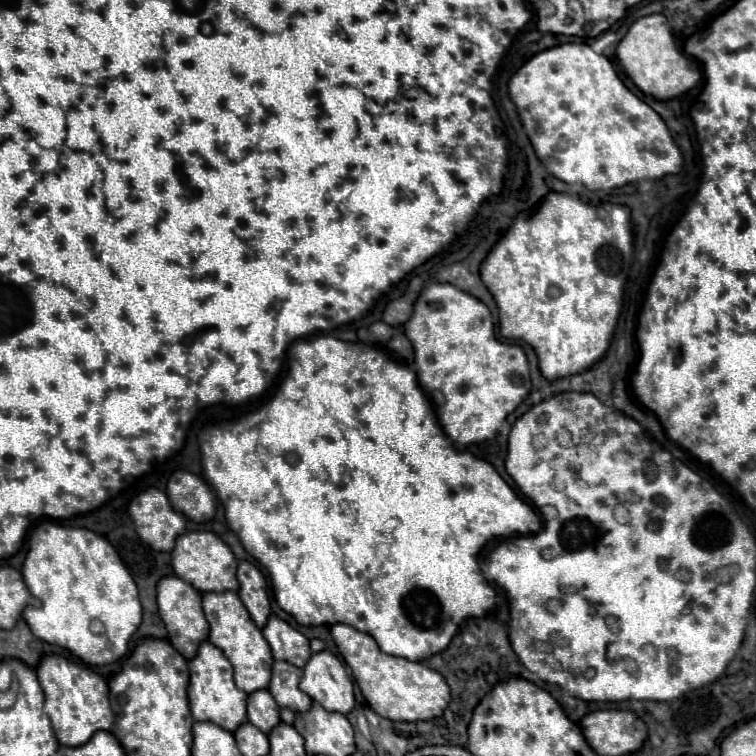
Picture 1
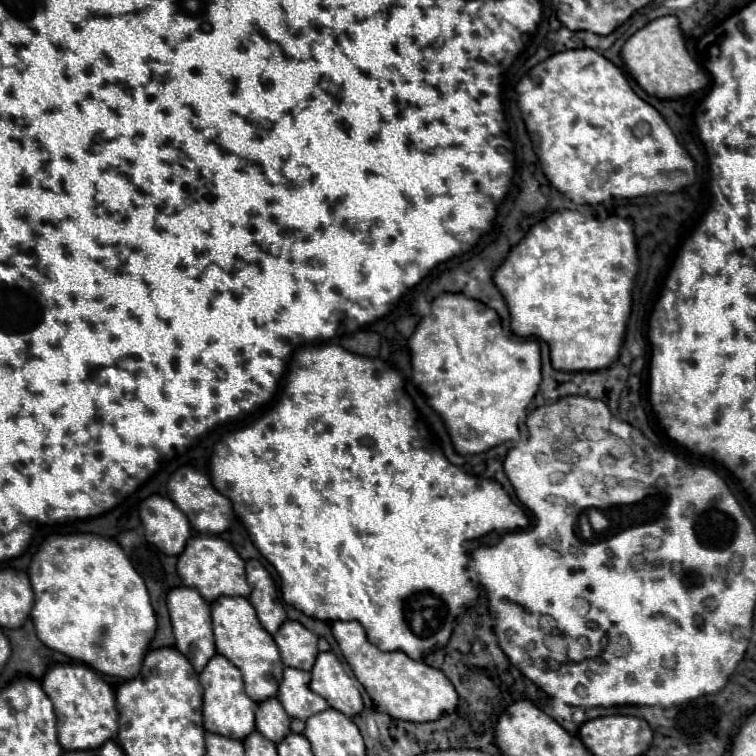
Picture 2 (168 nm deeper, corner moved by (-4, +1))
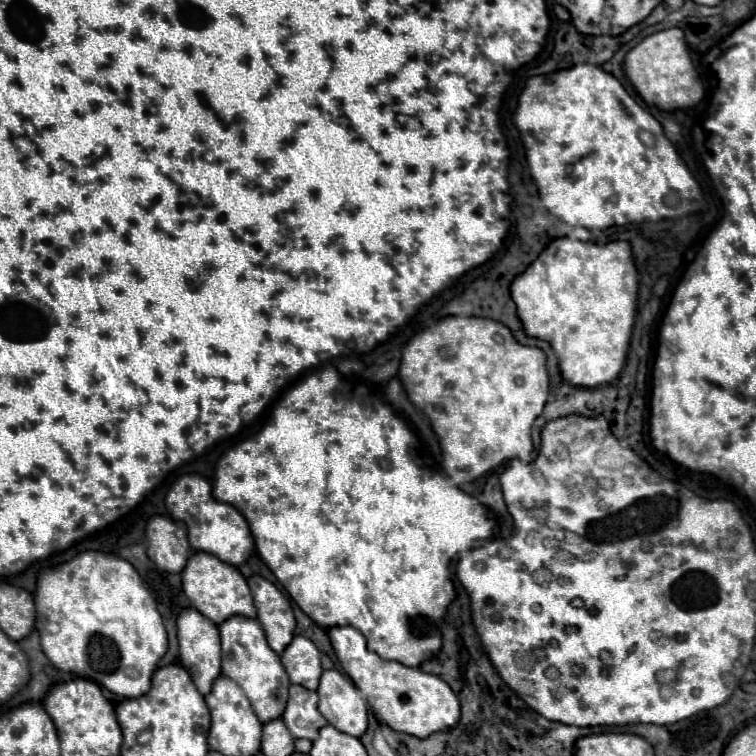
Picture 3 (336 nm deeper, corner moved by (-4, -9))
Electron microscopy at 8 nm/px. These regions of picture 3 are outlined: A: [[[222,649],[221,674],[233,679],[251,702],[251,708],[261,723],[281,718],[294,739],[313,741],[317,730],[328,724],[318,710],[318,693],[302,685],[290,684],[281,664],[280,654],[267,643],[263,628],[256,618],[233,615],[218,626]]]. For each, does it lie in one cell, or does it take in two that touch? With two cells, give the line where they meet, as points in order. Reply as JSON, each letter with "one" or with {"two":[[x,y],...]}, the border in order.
{"A":{"two":[[290,684],[285,701],[281,717]]}}

